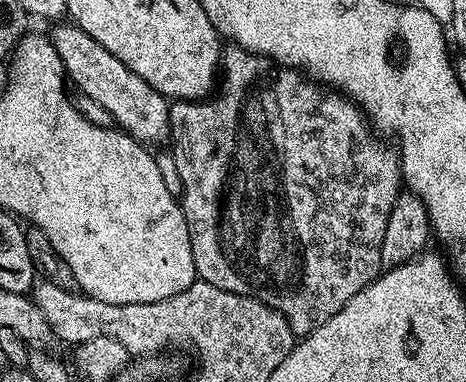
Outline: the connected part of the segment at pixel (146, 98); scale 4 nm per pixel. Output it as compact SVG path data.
M68 21L57 22L53 27L56 28L50 31L50 38L62 57L64 72L71 84L73 81L82 94L88 95L84 97L97 103L119 130L127 131L139 143L153 145L169 138L172 130L168 112L170 103L162 93L158 93L158 89L146 85L134 69L122 65L114 53L102 49L102 45L98 45L98 41L91 39L81 27Z

